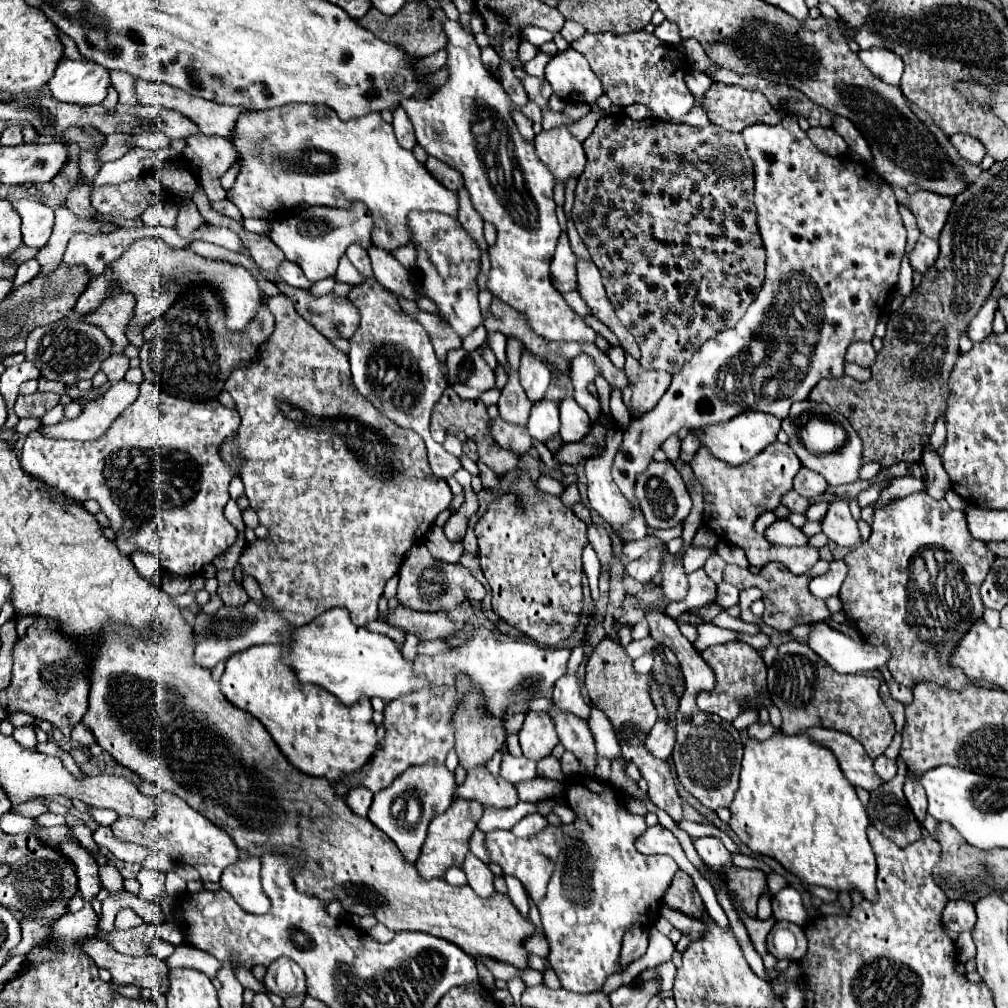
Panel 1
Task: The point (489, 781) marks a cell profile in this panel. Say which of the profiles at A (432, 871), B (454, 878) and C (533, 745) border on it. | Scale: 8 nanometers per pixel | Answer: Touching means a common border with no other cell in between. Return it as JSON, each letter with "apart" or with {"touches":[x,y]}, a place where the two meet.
{"A":{"touches":[470,799]},"B":"apart","C":"apart"}

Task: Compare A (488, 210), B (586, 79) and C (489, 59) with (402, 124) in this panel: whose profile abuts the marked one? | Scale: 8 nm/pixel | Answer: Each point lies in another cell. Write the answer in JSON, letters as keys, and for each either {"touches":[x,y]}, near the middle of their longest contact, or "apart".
{"A":{"touches":[410,122]},"B":"apart","C":"apart"}

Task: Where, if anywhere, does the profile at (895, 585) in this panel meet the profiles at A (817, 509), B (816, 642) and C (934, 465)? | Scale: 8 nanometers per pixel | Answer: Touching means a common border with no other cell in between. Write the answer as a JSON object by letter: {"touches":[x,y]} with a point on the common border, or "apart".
{"A":"apart","B":{"touches":[879,644]},"C":{"touches":[933,496]}}

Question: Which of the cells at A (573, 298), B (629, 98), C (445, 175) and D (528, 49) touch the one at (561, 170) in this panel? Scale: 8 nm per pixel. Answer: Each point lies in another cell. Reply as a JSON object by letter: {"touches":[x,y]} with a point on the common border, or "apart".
{"A":"apart","B":"apart","C":"apart","D":"apart"}

